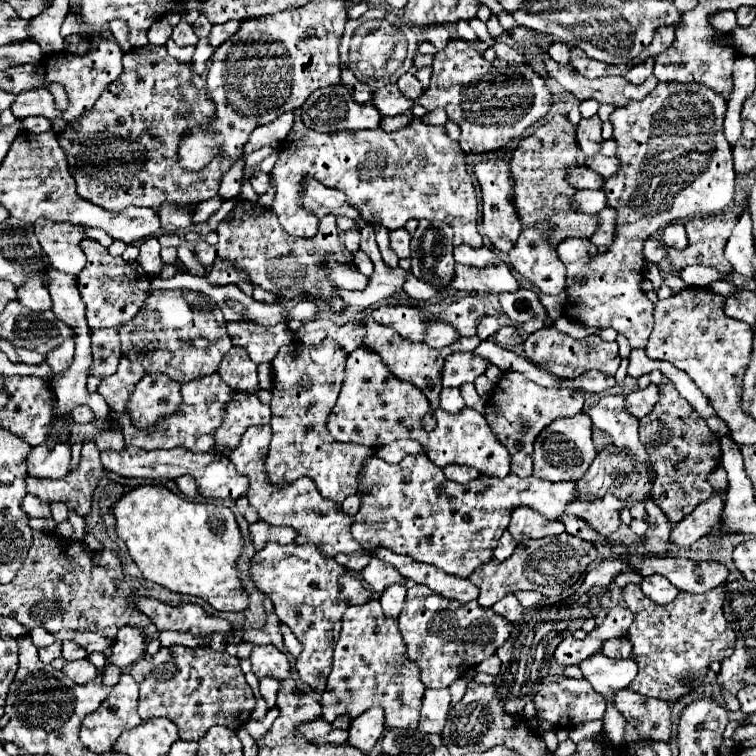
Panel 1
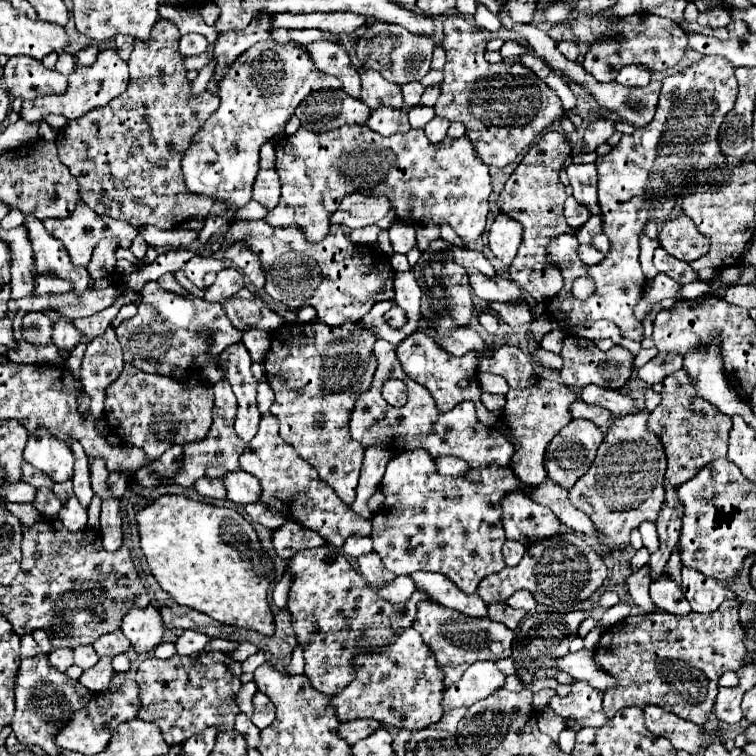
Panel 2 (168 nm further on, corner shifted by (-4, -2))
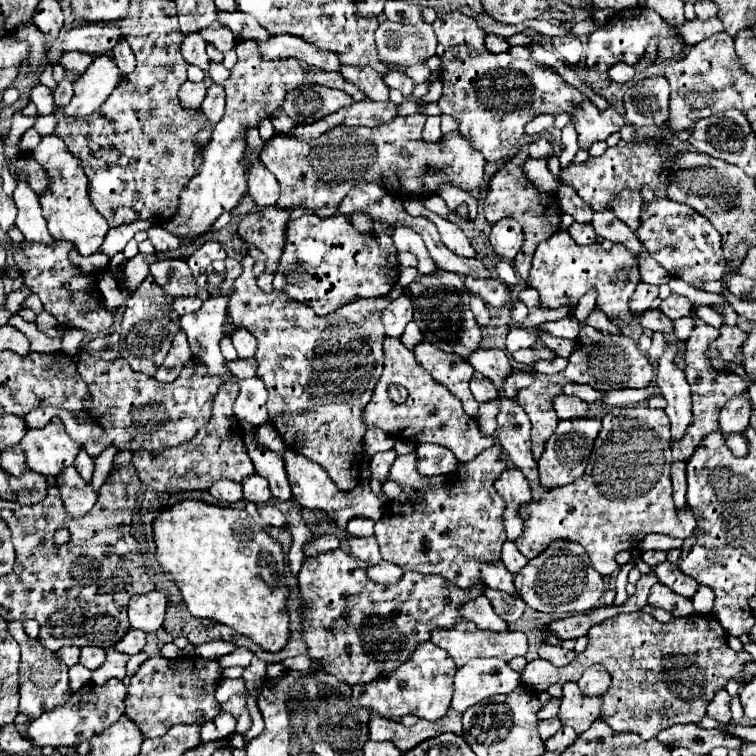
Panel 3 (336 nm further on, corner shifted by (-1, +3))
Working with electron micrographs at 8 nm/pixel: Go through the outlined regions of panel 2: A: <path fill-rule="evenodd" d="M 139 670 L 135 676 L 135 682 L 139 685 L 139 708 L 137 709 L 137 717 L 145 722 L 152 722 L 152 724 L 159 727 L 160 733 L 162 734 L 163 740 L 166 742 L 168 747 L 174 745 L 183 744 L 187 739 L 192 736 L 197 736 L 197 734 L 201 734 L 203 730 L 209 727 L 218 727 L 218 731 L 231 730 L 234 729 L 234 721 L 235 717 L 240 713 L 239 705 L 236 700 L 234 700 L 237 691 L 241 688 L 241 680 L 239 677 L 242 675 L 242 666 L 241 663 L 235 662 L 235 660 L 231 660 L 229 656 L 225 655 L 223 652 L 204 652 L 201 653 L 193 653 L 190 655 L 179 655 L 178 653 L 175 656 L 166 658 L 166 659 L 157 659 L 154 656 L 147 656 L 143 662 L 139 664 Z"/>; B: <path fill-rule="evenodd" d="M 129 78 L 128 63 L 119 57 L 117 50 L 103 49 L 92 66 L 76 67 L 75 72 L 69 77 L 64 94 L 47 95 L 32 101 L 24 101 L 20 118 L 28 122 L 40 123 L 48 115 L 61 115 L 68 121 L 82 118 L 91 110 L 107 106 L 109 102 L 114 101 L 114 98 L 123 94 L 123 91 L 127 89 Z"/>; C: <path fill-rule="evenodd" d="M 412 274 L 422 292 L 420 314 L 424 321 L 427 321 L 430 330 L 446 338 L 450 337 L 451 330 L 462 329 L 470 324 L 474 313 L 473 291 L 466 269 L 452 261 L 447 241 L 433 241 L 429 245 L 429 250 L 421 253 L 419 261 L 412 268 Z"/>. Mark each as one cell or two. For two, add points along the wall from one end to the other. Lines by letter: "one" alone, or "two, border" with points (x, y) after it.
A: one
B: one
C: one

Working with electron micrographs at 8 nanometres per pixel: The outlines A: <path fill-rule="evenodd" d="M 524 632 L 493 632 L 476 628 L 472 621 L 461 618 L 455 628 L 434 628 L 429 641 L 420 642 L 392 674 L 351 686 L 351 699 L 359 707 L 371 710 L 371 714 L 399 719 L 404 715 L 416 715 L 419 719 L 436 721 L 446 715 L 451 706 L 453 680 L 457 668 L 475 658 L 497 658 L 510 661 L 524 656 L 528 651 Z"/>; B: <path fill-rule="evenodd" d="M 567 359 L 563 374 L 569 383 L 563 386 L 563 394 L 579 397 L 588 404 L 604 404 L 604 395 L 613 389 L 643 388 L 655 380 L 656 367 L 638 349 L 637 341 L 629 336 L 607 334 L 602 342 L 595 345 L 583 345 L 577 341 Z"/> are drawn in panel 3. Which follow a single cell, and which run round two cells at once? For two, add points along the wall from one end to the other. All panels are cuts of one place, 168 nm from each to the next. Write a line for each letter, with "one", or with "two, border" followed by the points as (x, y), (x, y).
A: two, border (429, 641), (440, 646), (453, 661), (456, 668)
B: two, border (569, 382), (589, 384), (595, 389), (606, 392)

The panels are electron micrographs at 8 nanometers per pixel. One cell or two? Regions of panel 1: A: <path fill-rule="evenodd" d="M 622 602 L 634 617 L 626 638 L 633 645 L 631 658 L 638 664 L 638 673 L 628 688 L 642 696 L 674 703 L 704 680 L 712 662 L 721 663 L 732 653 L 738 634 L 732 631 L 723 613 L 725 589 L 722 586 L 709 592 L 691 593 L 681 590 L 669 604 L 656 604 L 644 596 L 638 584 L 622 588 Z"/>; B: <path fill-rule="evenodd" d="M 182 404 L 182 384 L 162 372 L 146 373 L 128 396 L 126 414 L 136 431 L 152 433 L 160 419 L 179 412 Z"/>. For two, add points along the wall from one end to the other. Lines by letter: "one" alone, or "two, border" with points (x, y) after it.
A: one
B: one

